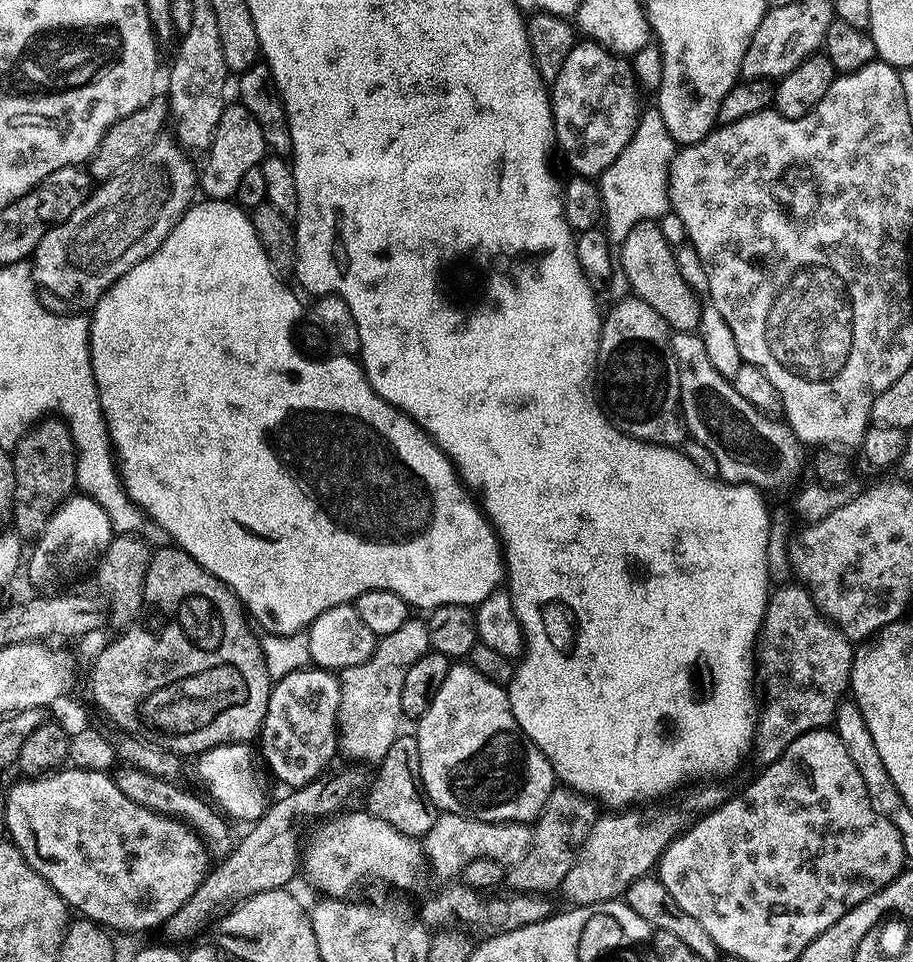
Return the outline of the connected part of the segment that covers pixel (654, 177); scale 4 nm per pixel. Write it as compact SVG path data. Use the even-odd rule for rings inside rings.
M651 107L641 111L638 126L630 142L626 142L626 150L622 150L622 154L618 154L618 158L614 158L614 162L610 162L610 166L598 178L600 197L604 203L602 224L613 246L626 242L630 230L634 230L638 222L659 221L670 211L668 171L678 145L670 130L666 130L666 122L662 122L659 107Z

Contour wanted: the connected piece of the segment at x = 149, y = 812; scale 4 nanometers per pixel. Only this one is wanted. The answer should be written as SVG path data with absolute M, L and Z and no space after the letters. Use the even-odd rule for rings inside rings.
M68 766L63 770L50 772L39 778L20 778L20 781L8 792L8 801L4 804L4 824L8 827L9 834L12 835L9 836L11 843L16 845L16 849L26 858L28 865L34 870L38 870L38 874L42 874L42 878L46 878L46 882L50 882L50 886L54 886L56 893L68 903L69 909L76 911L77 908L80 911L77 913L81 917L94 920L109 930L117 928L120 932L144 932L147 928L159 929L191 898L194 890L198 890L198 886L208 875L210 852L200 833L194 827L189 826L183 819L177 818L175 815L165 814L155 808L140 806L138 802L134 802L125 794L123 787L117 781L115 784L110 777L111 775L103 772L87 772L81 768Z

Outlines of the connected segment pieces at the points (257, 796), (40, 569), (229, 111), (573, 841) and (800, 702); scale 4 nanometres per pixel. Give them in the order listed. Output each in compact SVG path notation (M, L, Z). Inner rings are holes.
M251 743L223 744L209 752L199 753L196 768L206 780L212 794L211 799L218 805L225 817L255 822L268 811L270 799L264 793L264 780L256 773L258 752Z
M73 494L52 515L46 530L35 541L36 549L32 557L26 560L26 572L28 568L29 578L40 587L37 589L51 589L48 587L58 583L67 572L76 572L87 564L95 565L113 538L112 523L110 518L106 518L106 510L102 510L102 506L98 506L98 502L89 496Z
M239 102L225 103L222 118L218 118L216 132L206 149L208 157L198 168L198 188L207 199L232 200L238 190L238 182L246 170L257 167L266 155L266 145L262 126L254 119L254 114Z
M567 786L553 788L546 806L534 821L532 841L526 854L506 872L506 884L516 894L549 894L556 892L566 878L570 866L574 866L576 852L590 834L598 818L597 805L587 796L582 796Z
M796 582L791 583L777 592L775 589L769 595L768 608L764 611L764 625L758 637L758 660L764 665L758 668L762 677L762 707L756 723L754 756L764 766L773 764L793 742L802 738L802 734L828 728L835 721L836 709L841 707L840 695L849 691L852 678L853 641L847 640L835 624L824 618L807 588Z

